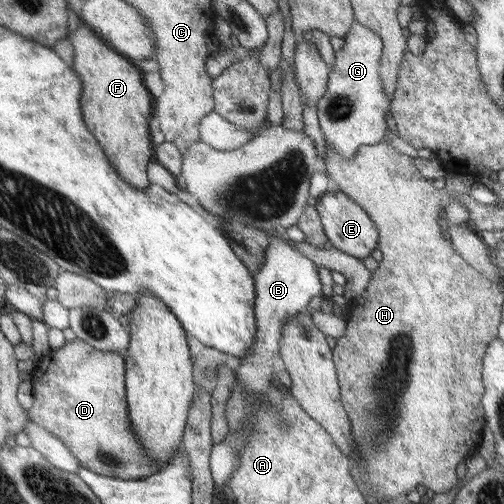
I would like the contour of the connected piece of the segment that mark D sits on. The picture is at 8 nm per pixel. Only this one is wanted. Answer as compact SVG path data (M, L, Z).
M73 339L62 347L51 349L40 359L40 369L32 372L32 396L34 403L27 411L29 420L58 437L78 459L79 466L90 469L102 476L122 480L140 480L156 474L162 467L173 463L183 448L179 448L167 462L153 462L137 441L130 419L126 401L125 358L118 352L98 350L86 341Z

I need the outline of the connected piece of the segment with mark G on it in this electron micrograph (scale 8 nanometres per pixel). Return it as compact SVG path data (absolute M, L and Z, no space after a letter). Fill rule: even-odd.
M355 21L343 36L341 50L335 51L333 65L329 69L328 86L323 97L315 104L325 140L344 160L352 160L362 145L381 143L389 132L386 116L390 111L391 100L380 73L383 50L384 41L381 36Z

